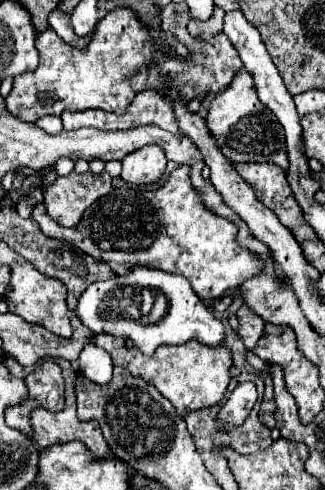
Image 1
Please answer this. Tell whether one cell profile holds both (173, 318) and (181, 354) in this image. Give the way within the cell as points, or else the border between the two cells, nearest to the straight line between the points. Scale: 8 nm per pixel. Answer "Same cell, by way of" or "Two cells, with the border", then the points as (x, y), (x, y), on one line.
Two cells, with the border (140, 350), (146, 357), (153, 357), (162, 345), (183, 345), (190, 341), (190, 339), (197, 339), (200, 343), (210, 347), (220, 345)

